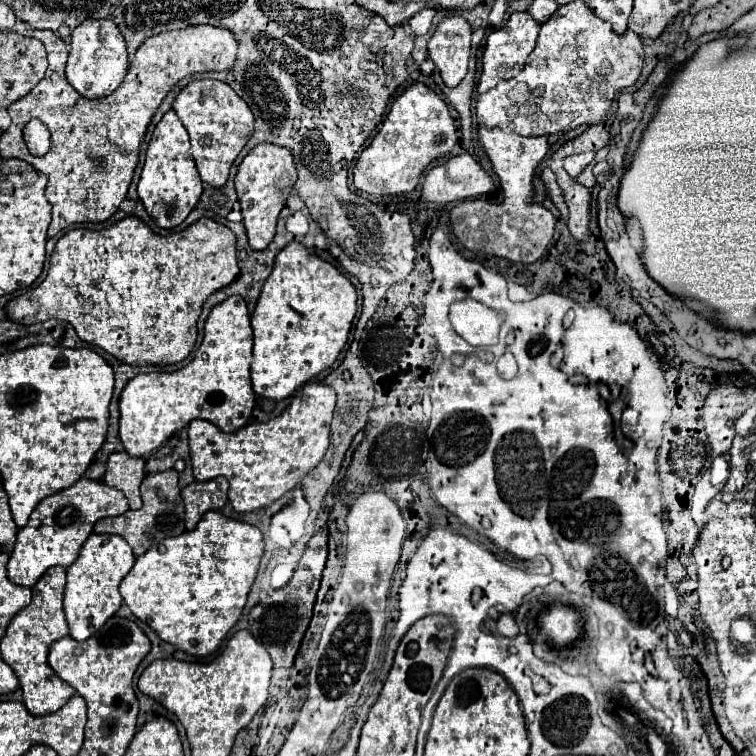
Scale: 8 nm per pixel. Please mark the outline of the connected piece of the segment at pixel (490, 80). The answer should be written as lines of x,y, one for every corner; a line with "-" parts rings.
527,11
513,13
503,27
499,27
497,31
493,31
487,37
487,45
485,45
485,51
483,51
483,59
481,59
483,61
483,71
481,71
481,77
479,77
477,91
485,93
493,85
497,85
499,81
515,77
525,67
527,57
535,49
537,35
539,35
539,23

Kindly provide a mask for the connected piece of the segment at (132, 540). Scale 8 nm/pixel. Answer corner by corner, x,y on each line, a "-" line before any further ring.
175,469
161,471
161,473
149,473
141,483
143,507
139,511
127,511
121,517
101,519
101,521
95,523
93,531
95,533
113,533
113,535
123,537
137,557
143,555
149,547
159,545
163,539
181,535
185,531
185,525
183,525
185,511
183,511
183,499
181,499
181,493
179,493
177,479
179,479
179,475
177,475

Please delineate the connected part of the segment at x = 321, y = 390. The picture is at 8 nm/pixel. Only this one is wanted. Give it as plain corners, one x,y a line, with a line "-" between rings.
307,383
303,385
289,407
279,415
265,423
249,423
235,433
223,433
213,423
195,419
189,423
189,451
193,463
193,475
197,481
209,481
211,477
225,477
229,481
229,501
237,513
257,511
269,507
273,501
283,497
287,491
295,487
295,483
307,475
317,461
325,455
329,447
329,425
335,407
335,391
323,383

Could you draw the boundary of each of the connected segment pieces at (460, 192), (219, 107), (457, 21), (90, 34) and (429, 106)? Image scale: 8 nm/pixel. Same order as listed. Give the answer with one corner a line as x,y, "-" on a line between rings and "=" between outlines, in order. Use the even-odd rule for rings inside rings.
465,151
427,171
423,181
423,199
431,203
451,203
481,197
491,189
493,179
=
203,79
189,83
175,99
173,111
191,137
191,155
197,163
197,171
203,183
221,187
229,177
229,169
253,135
253,113
247,103
227,85
215,79
=
445,17
437,25
433,37
429,39
429,57
441,71
443,83
447,87
457,87
461,79
465,77
467,61
469,61
469,47
471,47
471,25
463,17
=
111,19
85,21
71,35
71,51
67,61
67,81
87,99
103,99
111,95
127,73
127,51
117,25
=
413,83
399,95
383,127
373,137
371,145
359,155
353,167
353,185
371,195
401,195
417,187
425,167
447,155
457,143
457,129
445,101
423,83

